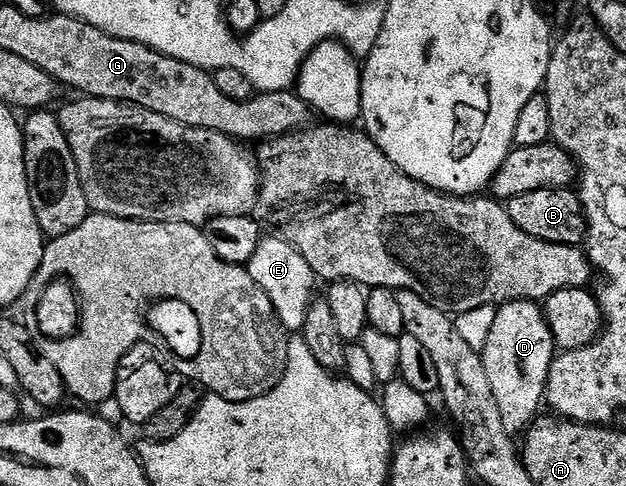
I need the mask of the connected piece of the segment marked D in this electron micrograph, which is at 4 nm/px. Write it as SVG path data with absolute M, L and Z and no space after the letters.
M506 302L497 309L482 357L506 432L513 436L523 435L536 421L546 398L548 373L557 353L556 341L541 303Z

